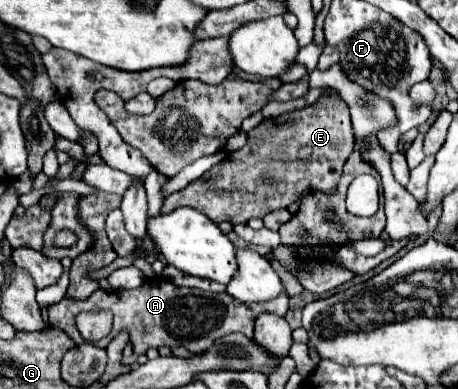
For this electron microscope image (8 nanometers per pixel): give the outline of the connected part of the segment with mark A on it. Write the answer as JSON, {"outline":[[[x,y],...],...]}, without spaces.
{"outline":[[[154,277],[146,283],[142,283],[134,291],[110,291],[108,293],[104,289],[98,289],[84,301],[64,295],[62,301],[48,307],[48,319],[50,319],[52,327],[62,329],[64,333],[68,333],[68,337],[74,339],[76,345],[80,345],[86,339],[78,331],[74,331],[74,317],[82,311],[108,309],[114,315],[114,325],[112,325],[112,331],[108,333],[108,337],[100,339],[96,345],[106,347],[122,329],[126,329],[130,333],[133,359],[136,359],[142,353],[146,353],[146,349],[160,347],[160,345],[166,345],[166,347],[184,345],[190,353],[202,353],[204,349],[208,349],[208,345],[212,345],[212,341],[216,341],[218,337],[224,337],[228,333],[234,333],[234,331],[240,331],[240,333],[252,337],[254,319],[262,311],[286,315],[288,301],[290,301],[290,297],[284,291],[278,297],[264,301],[264,303],[242,303],[242,301],[236,301],[234,297],[230,297],[228,293],[210,293],[210,291],[192,289],[192,287],[176,287],[172,281],[166,281],[164,277]]]}

